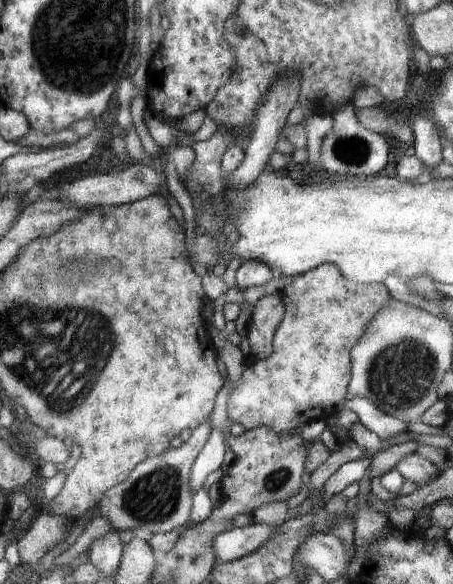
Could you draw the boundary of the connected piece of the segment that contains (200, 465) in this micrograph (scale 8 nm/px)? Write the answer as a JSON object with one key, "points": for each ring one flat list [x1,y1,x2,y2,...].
{"points":[[227,426,225,433,221,433,221,429,212,429,205,447,197,456,191,469,191,477,189,477,189,487,193,493,197,493,207,476,213,471,221,469,223,455,225,454,225,437,227,435]]}

